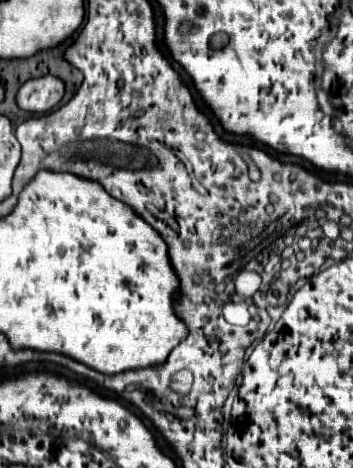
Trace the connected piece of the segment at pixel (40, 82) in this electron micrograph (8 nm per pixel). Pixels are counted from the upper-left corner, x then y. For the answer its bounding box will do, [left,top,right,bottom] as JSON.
[17,75,65,113]

